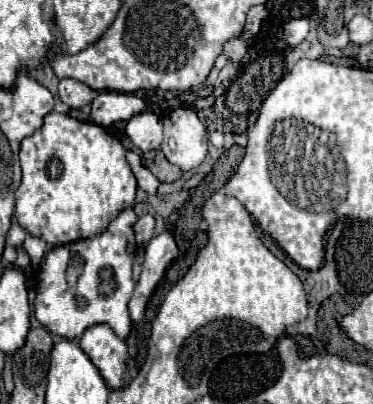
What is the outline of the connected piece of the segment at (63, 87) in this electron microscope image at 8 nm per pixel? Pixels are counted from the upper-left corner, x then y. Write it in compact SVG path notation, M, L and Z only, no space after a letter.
M61 79L59 83L59 97L63 103L67 103L73 109L79 109L87 103L91 103L95 97L99 95L99 91L91 89L89 85L77 81L77 79Z

